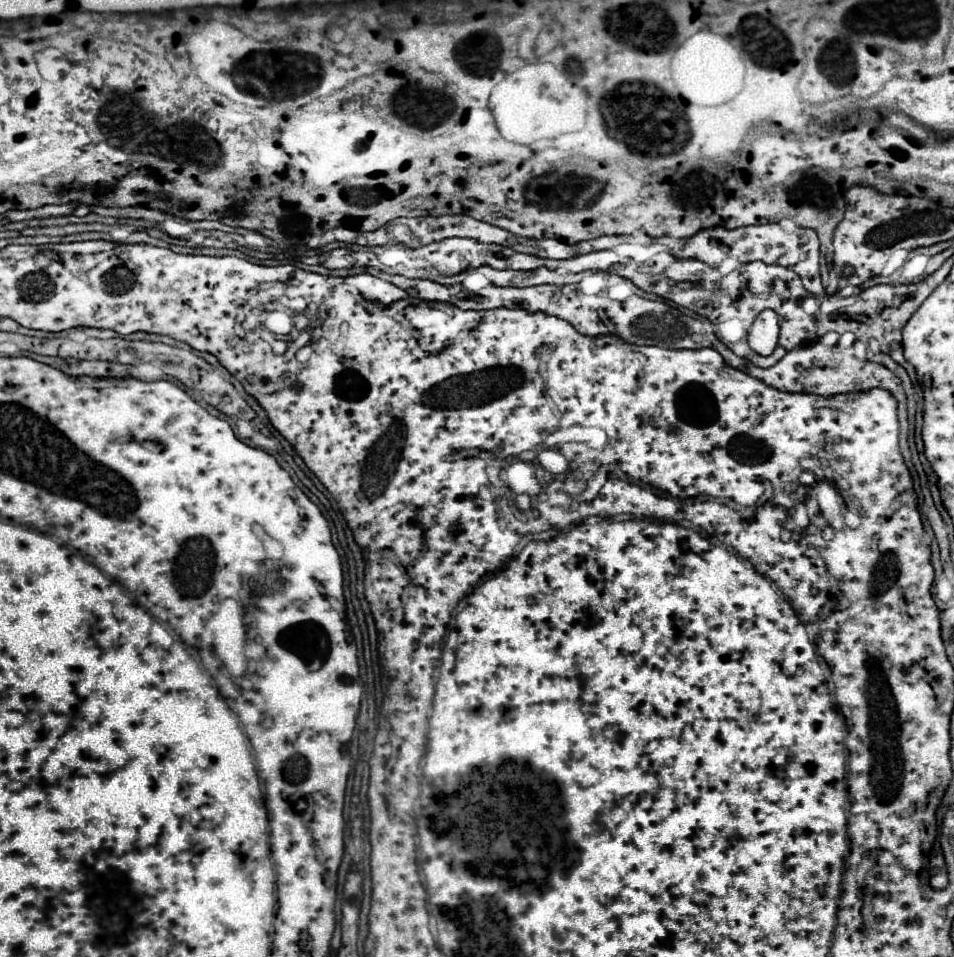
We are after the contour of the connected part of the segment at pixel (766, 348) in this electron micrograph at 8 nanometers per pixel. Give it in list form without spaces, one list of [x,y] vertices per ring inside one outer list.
[[[764,310],[748,332],[750,348],[760,356],[770,356],[778,344],[778,318],[772,310]]]

